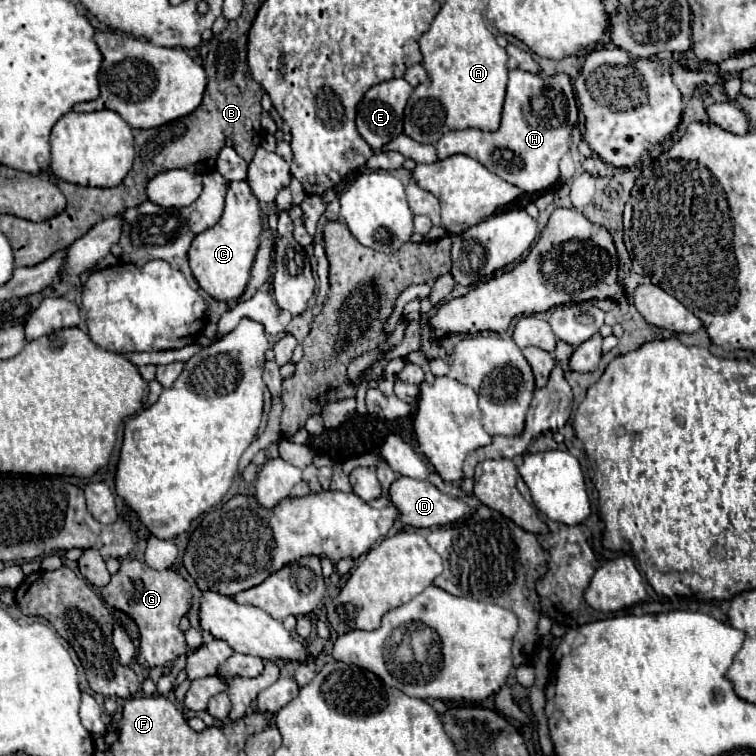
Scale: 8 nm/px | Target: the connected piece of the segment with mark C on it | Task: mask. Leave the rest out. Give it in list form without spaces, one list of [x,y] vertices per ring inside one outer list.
[[[247,181],[229,183],[221,221],[213,229],[199,233],[189,249],[189,265],[193,277],[197,279],[205,293],[209,293],[217,301],[237,301],[245,293],[259,249],[261,231],[263,221],[259,201],[253,197]]]

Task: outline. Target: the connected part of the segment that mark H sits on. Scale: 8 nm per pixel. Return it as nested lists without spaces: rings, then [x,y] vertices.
[[[515,69],[509,71],[501,127],[493,133],[483,133],[479,129],[445,133],[437,143],[437,155],[439,159],[457,153],[467,155],[503,181],[517,185],[527,193],[539,193],[557,183],[559,161],[569,151],[573,127],[577,127],[577,103],[569,77],[565,73],[541,77]]]

